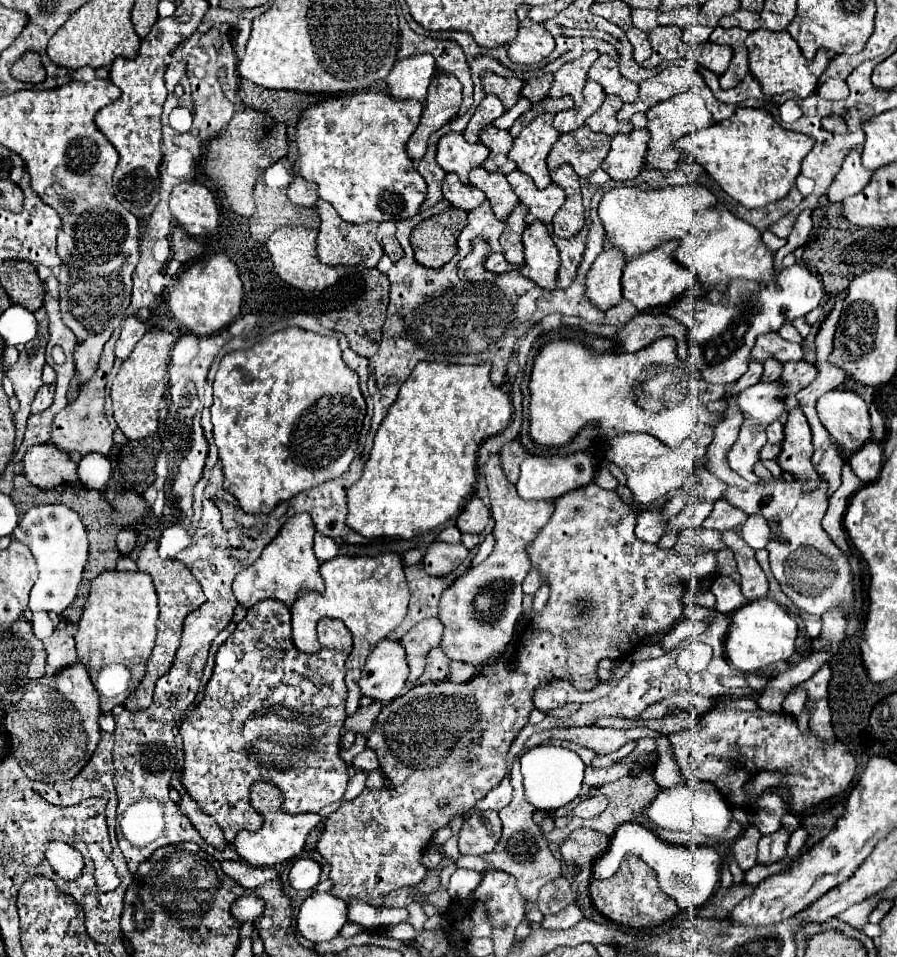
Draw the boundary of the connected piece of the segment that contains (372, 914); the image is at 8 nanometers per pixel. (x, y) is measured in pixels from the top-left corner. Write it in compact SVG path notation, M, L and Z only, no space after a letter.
M351 899L349 903L349 921L359 923L367 929L375 927L387 927L395 923L405 923L407 921L407 909L377 909L361 899Z

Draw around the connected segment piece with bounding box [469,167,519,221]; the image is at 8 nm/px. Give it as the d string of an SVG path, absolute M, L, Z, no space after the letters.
M475 167L469 173L469 183L475 185L475 187L479 187L485 193L485 197L489 199L489 203L491 203L497 219L501 219L501 221L505 221L509 217L509 213L519 203L517 195L513 193L513 189L507 183L507 179L505 179L503 173L489 173L483 167Z

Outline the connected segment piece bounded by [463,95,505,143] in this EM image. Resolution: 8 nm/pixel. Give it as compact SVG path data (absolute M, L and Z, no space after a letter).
M487 95L487 97L479 103L477 111L473 113L473 117L469 119L469 123L467 123L465 131L463 131L463 137L465 137L469 143L477 143L477 141L479 141L479 131L481 131L481 127L493 123L493 121L495 121L497 117L501 117L503 113L505 113L505 109L503 109L501 101L499 101L497 97L493 97L493 95Z

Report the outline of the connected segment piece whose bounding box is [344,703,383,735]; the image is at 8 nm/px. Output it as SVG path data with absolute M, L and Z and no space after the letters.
M371 703L367 707L359 707L355 715L349 715L345 717L344 728L347 731L353 731L354 733L367 733L377 717L377 713L381 711L381 703Z

